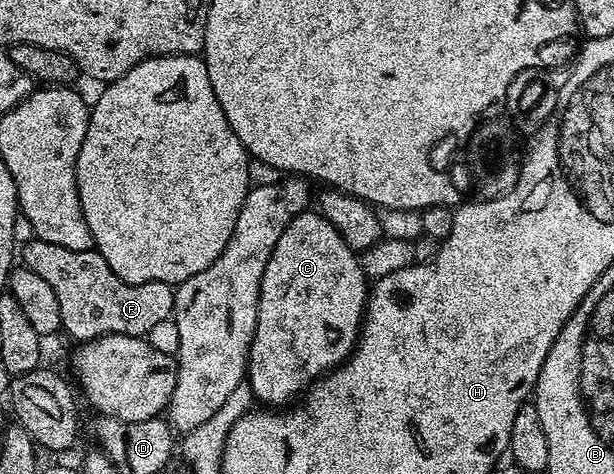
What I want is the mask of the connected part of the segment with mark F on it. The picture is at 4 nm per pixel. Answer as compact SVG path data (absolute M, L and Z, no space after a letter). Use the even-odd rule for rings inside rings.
M41 238L22 246L23 265L30 267L58 296L58 308L62 308L62 330L76 338L77 343L89 342L107 334L125 334L142 338L148 335L154 324L171 318L174 308L175 289L167 282L147 282L130 284L122 280L106 264L106 260L96 249L71 250L58 248Z

